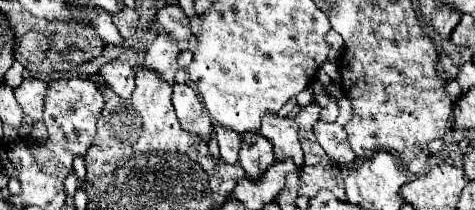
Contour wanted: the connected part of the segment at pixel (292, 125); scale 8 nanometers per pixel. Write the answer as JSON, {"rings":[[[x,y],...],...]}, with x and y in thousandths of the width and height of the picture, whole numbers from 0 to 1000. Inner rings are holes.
{"rings":[[[560,548],[552,567],[552,614],[543,633],[552,633],[577,690],[577,738],[585,767],[615,757],[619,776],[627,776],[627,795],[640,786],[636,700],[627,671],[627,586],[619,567]]]}

